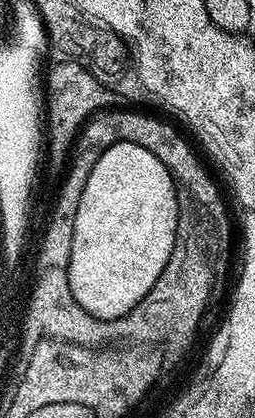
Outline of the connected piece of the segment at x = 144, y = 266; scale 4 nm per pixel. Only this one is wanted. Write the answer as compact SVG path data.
M115 142L106 147L96 157L95 163L91 165L90 175L91 186L85 188L83 207L75 214L77 216L76 239L74 247L71 249L71 260L67 263L66 268L73 276L73 282L76 285L75 294L83 301L83 306L89 308L89 313L93 317L106 319L123 317L153 288L153 284L157 283L157 278L161 276L162 269L165 268L170 253L173 252L175 233L179 225L175 182L171 178L171 173L165 168L165 164L161 164L161 160L157 160L157 156L153 156L153 152L149 152L149 148L141 148L141 144L129 144L128 142Z

